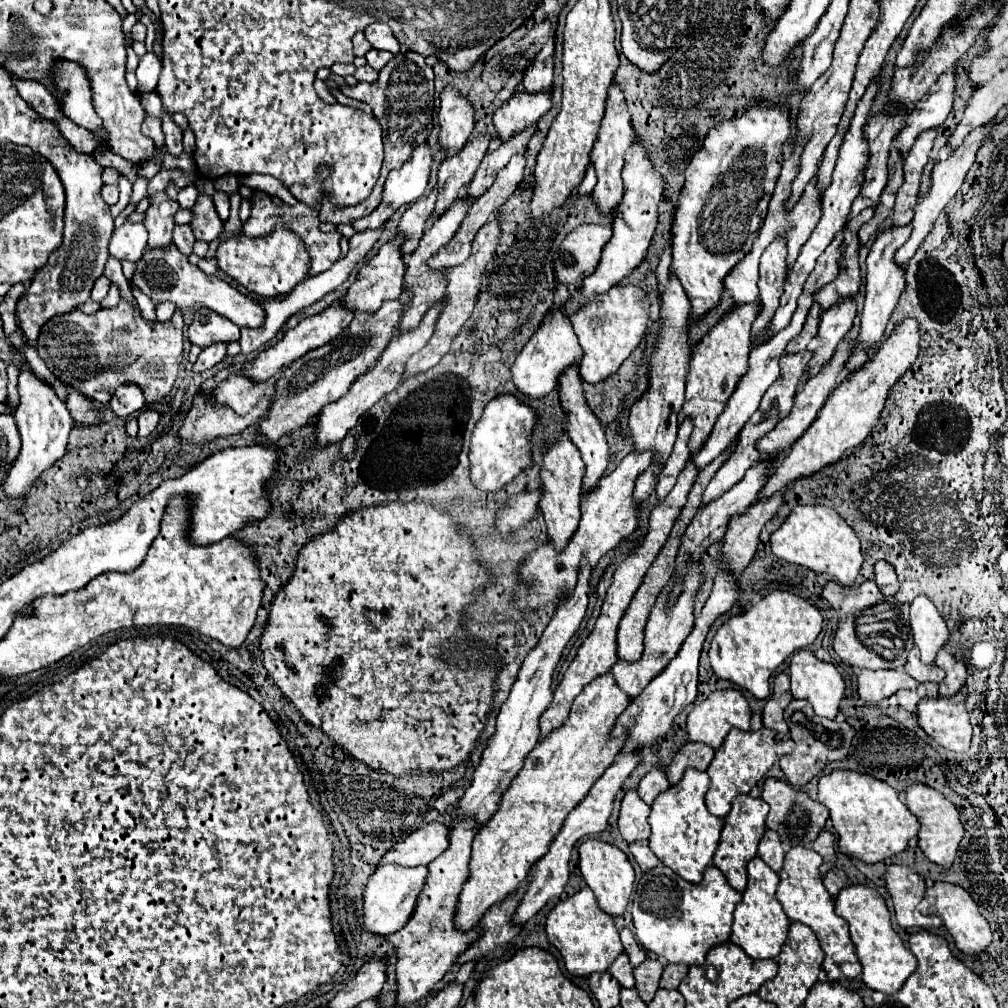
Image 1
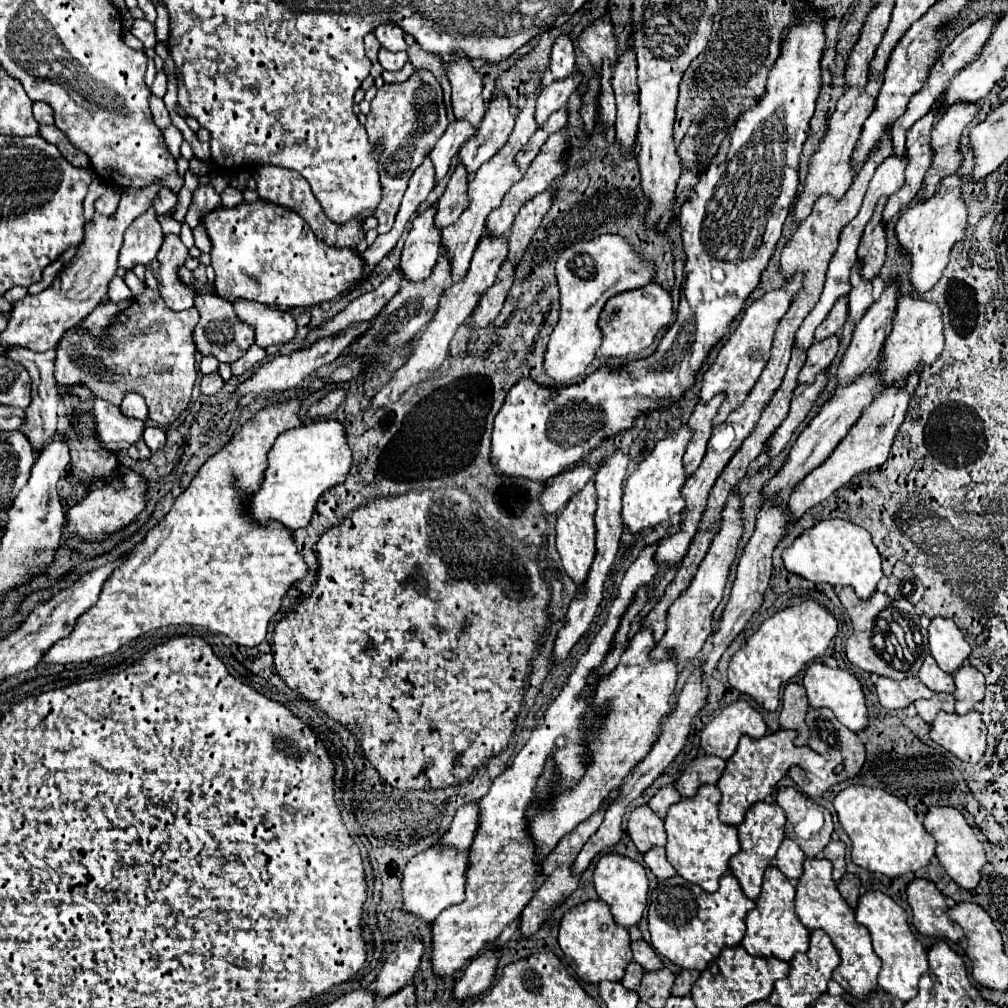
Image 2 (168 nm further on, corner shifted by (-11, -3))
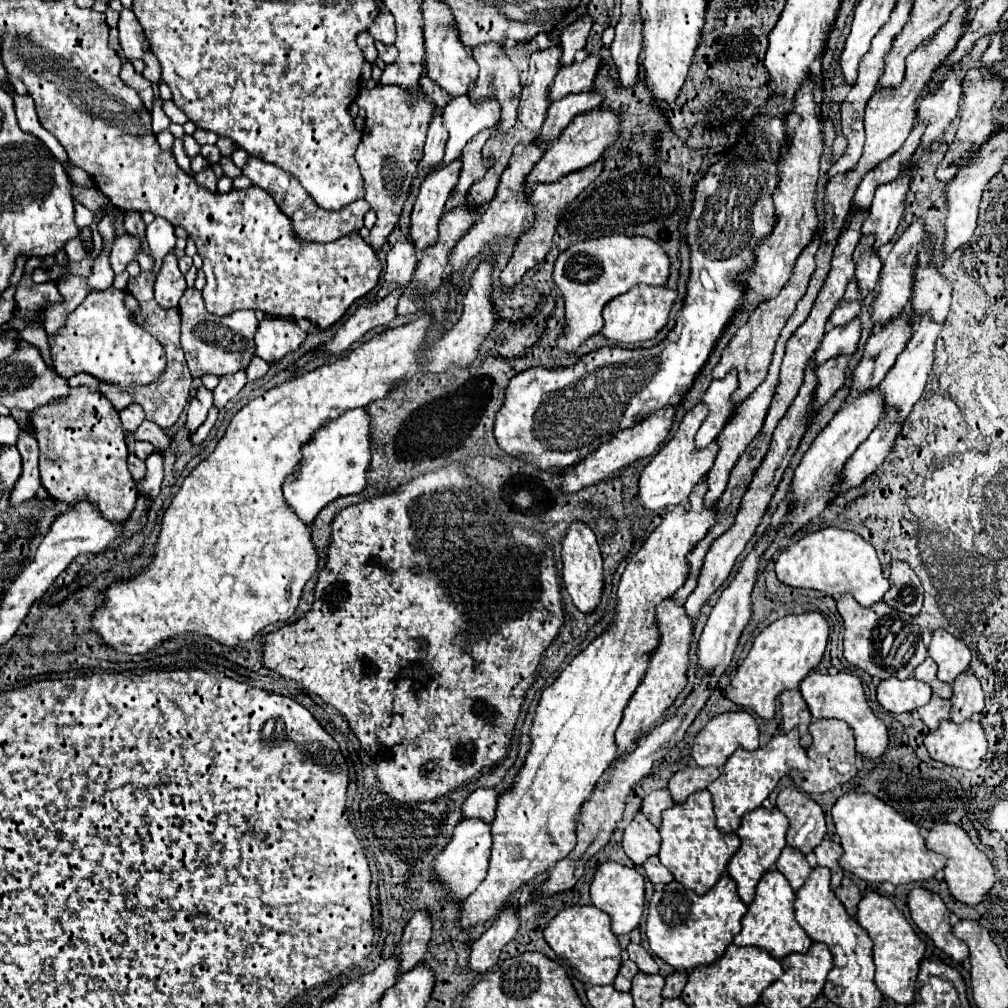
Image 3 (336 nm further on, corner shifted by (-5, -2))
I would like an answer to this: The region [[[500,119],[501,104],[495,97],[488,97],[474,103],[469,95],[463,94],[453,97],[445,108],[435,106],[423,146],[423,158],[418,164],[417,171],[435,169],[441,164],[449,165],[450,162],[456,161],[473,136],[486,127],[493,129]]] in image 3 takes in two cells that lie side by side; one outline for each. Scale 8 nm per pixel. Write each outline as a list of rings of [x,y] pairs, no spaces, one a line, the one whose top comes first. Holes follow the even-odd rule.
[[[469,95],[453,97],[443,108],[443,123],[448,130],[443,165],[449,165],[461,155],[473,136],[484,128],[493,129],[501,119],[501,104],[495,97],[474,103]]]
[[[435,106],[423,146],[423,158],[417,167],[418,172],[435,169],[442,164],[441,159],[444,159],[448,137],[448,130],[445,130],[443,123],[443,108]]]

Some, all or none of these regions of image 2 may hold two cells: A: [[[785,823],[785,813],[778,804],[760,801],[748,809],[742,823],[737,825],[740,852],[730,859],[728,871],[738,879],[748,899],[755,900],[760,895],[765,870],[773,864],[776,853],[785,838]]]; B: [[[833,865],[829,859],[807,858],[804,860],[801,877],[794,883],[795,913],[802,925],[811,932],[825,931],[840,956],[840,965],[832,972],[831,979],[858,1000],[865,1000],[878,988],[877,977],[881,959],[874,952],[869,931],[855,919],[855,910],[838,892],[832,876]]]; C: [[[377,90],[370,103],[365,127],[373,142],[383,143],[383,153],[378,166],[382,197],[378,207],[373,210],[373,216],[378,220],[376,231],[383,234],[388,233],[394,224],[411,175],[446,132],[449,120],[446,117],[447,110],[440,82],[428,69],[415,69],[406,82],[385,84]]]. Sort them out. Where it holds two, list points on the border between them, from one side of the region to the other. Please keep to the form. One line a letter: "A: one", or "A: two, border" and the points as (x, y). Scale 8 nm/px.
A: one
B: one
C: one

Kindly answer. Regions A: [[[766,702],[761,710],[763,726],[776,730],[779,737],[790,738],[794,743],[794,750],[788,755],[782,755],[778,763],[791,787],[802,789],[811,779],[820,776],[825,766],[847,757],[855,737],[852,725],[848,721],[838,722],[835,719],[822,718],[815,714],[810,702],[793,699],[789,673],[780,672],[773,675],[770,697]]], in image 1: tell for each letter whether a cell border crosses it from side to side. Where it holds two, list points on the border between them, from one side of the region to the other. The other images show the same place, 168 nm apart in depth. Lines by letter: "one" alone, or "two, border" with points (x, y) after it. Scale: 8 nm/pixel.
A: two, border (794, 699), (783, 713), (789, 737)

